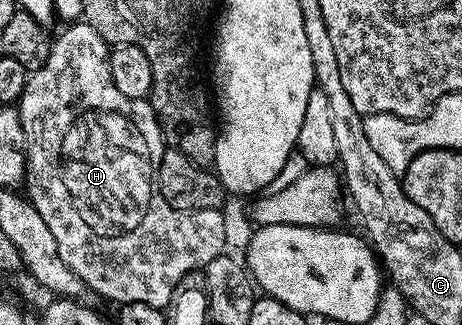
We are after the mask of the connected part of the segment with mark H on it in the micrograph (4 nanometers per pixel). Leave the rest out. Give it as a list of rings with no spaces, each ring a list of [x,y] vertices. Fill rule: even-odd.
[[[72,21],[65,27],[68,28],[60,36],[55,36],[45,64],[29,74],[22,97],[16,104],[25,143],[26,197],[53,234],[62,261],[66,261],[66,265],[84,282],[89,292],[97,291],[102,298],[113,299],[116,305],[141,303],[167,308],[182,277],[192,271],[200,271],[225,254],[224,242],[228,239],[228,227],[224,224],[225,212],[220,209],[176,211],[166,223],[168,231],[162,231],[162,237],[154,235],[154,245],[140,245],[146,235],[138,237],[136,233],[124,237],[102,235],[102,219],[106,219],[106,213],[116,209],[116,199],[112,201],[110,197],[118,197],[118,189],[122,189],[124,181],[128,185],[128,167],[134,161],[132,155],[144,153],[136,157],[160,159],[164,156],[166,144],[151,102],[148,99],[131,99],[118,93],[114,77],[110,77],[110,47],[103,37],[83,21]]]

